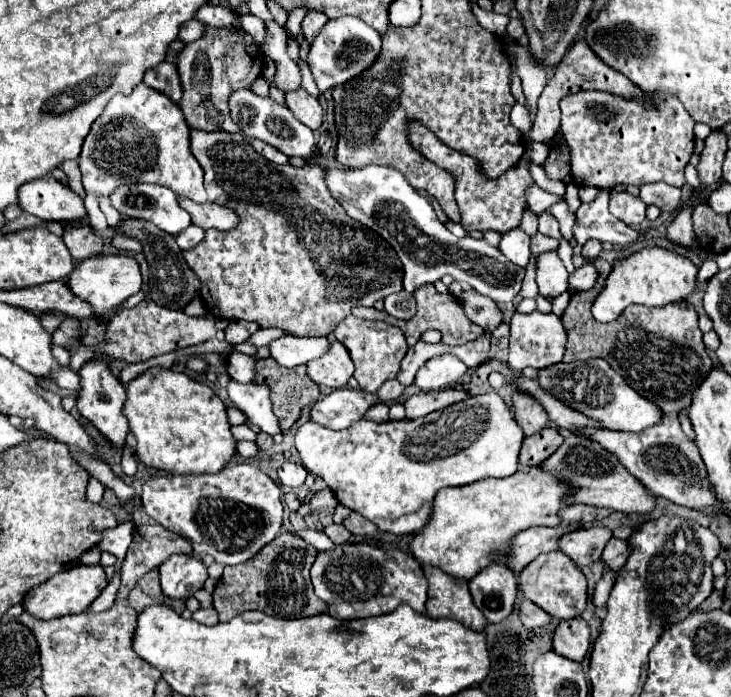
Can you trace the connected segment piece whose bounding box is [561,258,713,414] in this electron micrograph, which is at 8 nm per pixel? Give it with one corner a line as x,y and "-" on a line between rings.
593,260
599,270
599,282
587,292
571,294
571,302
563,314
563,326
569,334
563,362
577,362
589,358
603,358
609,366
625,378
625,382
641,396
657,404
665,414
677,414
691,404
691,396
699,382
713,368
713,362
703,344
703,332
697,326
697,312
689,300
671,302
659,308
629,306
611,324
599,324
591,316
591,302
601,290
605,276
611,272
607,260

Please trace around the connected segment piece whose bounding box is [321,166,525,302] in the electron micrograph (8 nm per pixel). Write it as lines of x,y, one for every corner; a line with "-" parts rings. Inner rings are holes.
321,166
327,188
333,198
345,208
345,212
383,236
397,252
403,264
403,290
413,292
423,284
433,284
445,274
451,274
457,282
471,284
479,294
493,302
511,302
521,290
525,270
507,260
499,248
485,240
471,236
453,236
443,222
435,216
427,198
423,198
399,170
387,166
365,166
359,170
351,168
325,168

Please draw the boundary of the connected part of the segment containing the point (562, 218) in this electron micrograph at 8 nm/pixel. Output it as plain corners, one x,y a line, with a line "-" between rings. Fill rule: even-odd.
561,204
555,208
555,218
559,220
559,230
561,230
561,236
571,242
573,240
573,226
575,226
575,212
571,212
567,208
567,204

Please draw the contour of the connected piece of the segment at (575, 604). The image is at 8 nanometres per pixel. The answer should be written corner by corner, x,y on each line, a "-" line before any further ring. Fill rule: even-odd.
563,552
539,554
539,558
529,562
523,572
519,572
519,586
527,600
541,606
557,620
571,620
585,610
587,580
575,562
571,562
571,558
567,558

